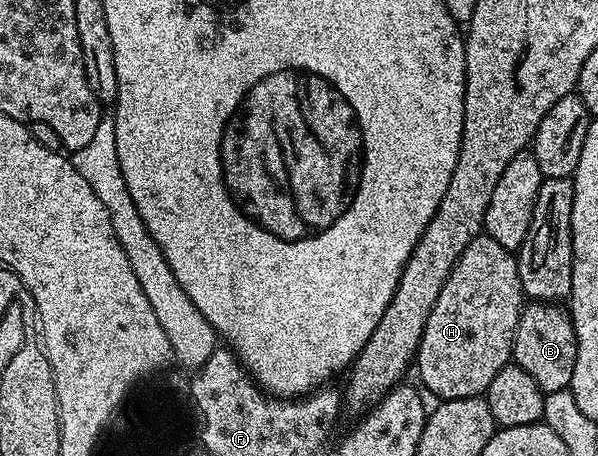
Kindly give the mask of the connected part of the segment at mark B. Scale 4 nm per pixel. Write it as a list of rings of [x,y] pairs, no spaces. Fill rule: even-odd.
[[[529,301],[520,311],[511,361],[521,366],[545,395],[569,389],[576,363],[576,329],[571,313],[554,302]]]

